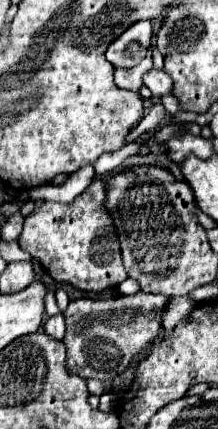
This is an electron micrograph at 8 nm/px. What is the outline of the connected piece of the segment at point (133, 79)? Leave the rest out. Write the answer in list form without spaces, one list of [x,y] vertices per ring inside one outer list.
[[[147,55],[139,65],[131,69],[115,69],[115,85],[119,89],[139,91],[143,85],[143,73],[149,71],[151,67],[153,67],[153,61],[151,61],[151,55]]]

